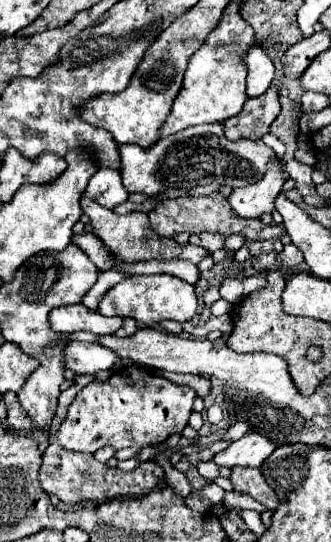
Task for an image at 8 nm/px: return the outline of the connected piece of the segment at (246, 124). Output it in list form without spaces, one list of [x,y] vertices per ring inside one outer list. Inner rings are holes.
[[[269,88],[265,94],[257,98],[247,98],[243,110],[237,116],[223,122],[225,136],[229,140],[239,140],[239,138],[259,140],[263,134],[269,132],[269,126],[277,118],[279,110],[281,104],[277,88]]]

